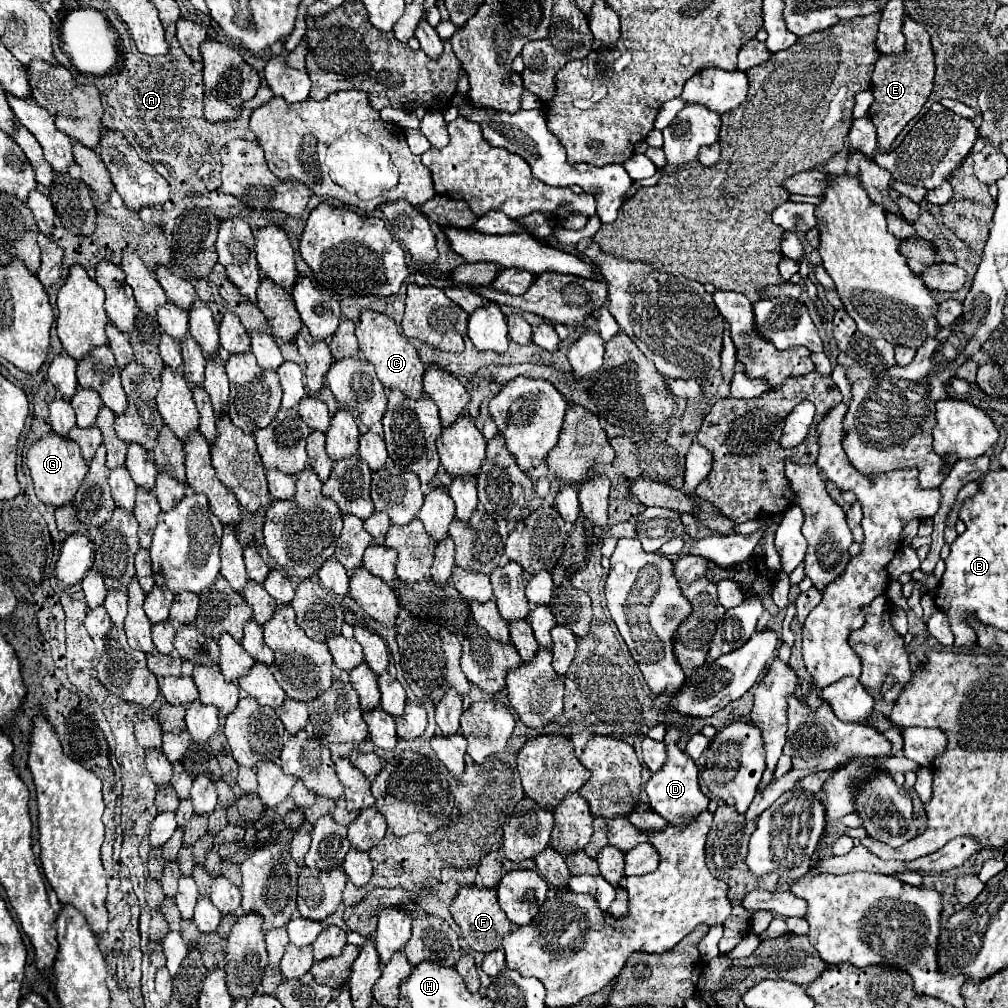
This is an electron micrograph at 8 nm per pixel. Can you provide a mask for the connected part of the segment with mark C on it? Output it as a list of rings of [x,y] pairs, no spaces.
[[[370,309],[360,311],[360,321],[356,323],[356,339],[360,345],[360,351],[364,353],[366,361],[370,361],[376,367],[376,375],[382,381],[384,387],[398,387],[408,397],[420,397],[422,391],[422,375],[424,365],[414,349],[414,345],[402,337],[396,329],[396,323],[392,317],[384,313],[376,313]]]

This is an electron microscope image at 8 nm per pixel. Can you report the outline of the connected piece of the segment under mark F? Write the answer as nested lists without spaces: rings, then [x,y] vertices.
[[[462,885],[458,889],[458,895],[454,897],[454,901],[450,905],[450,913],[452,913],[454,921],[458,923],[466,943],[474,951],[480,951],[480,953],[488,953],[488,951],[500,949],[504,935],[508,935],[512,931],[512,923],[508,921],[506,913],[498,905],[496,889],[476,887],[476,885]]]

